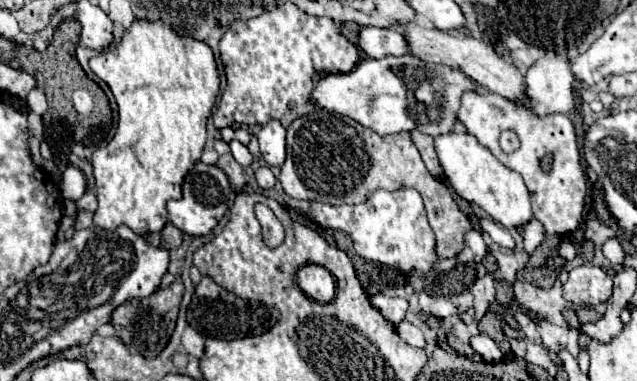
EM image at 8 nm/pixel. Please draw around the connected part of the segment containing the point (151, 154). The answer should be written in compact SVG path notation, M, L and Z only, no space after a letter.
M138 18L132 20L128 30L124 30L116 50L102 50L90 60L90 68L108 84L118 104L116 134L107 145L97 148L92 157L98 194L94 224L106 230L116 230L116 226L126 224L136 234L160 232L168 220L166 202L170 198L180 198L182 180L186 172L200 160L206 142L206 120L212 114L214 100L220 92L214 52L206 42L196 40L190 34L182 34L162 18L156 22Z

